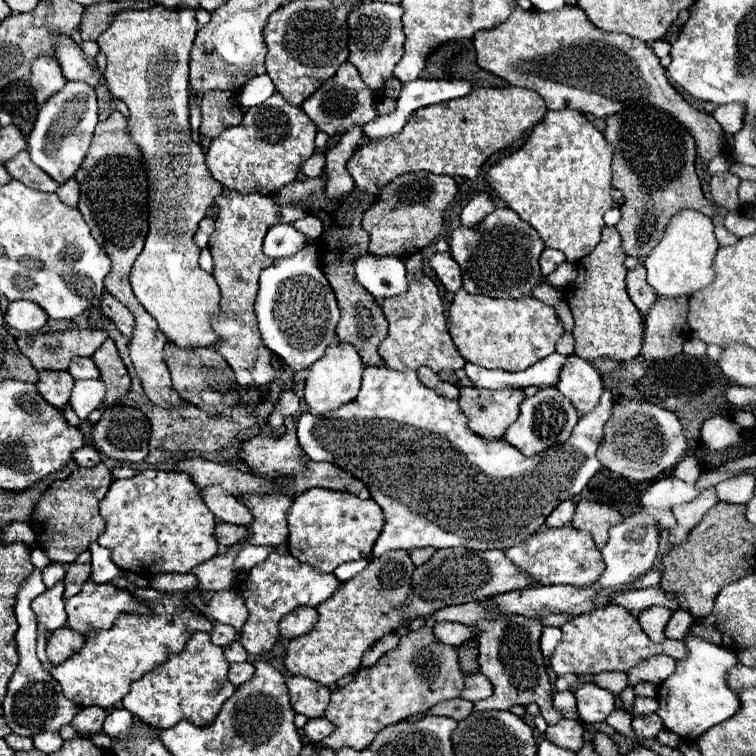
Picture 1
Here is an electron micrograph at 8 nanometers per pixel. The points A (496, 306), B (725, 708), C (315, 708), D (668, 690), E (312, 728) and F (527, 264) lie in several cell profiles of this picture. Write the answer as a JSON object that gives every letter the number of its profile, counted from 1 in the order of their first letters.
{"A":1,"B":2,"C":3,"D":2,"E":4,"F":5}

